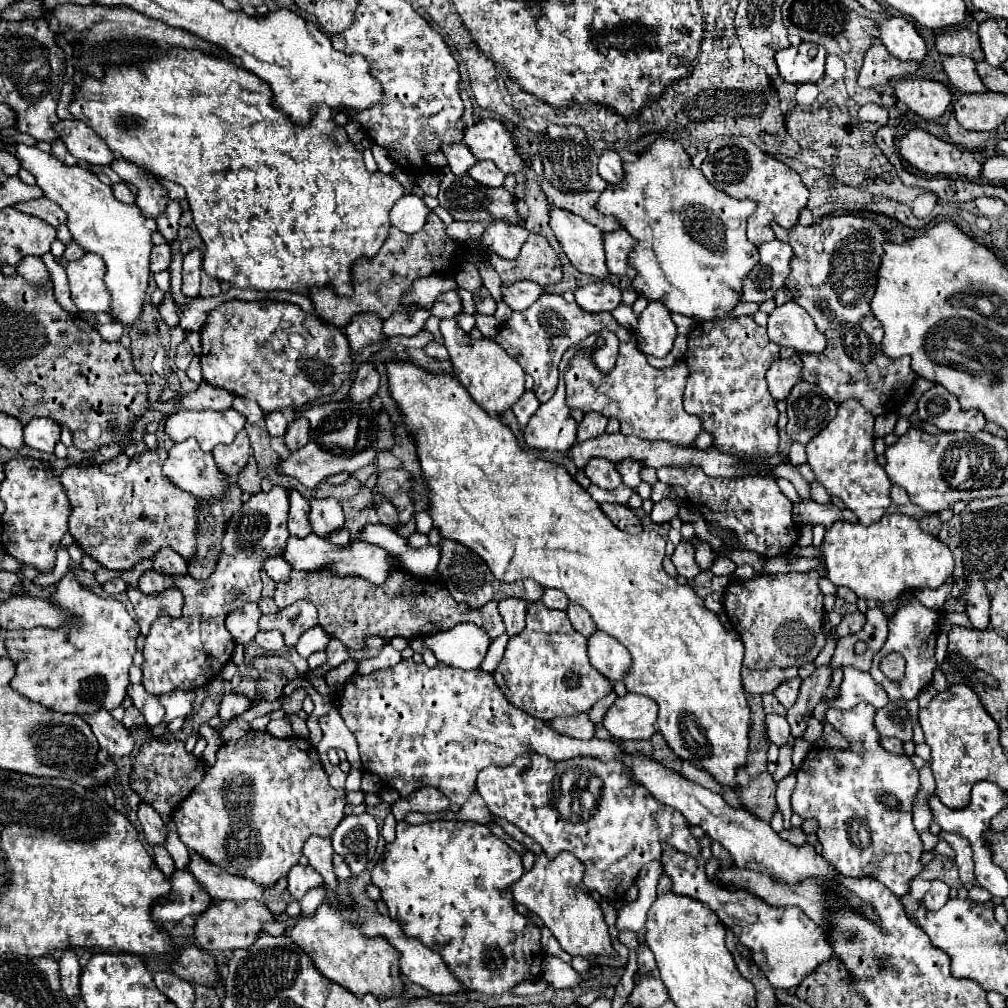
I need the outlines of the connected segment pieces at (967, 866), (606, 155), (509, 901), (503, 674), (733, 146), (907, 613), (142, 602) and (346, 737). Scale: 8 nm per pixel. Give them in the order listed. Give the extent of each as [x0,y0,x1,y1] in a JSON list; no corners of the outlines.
[[937,831,977,885],[599,149,625,185],[371,819,543,993],[493,601,613,721],[701,137,809,246],[869,599,941,701],[127,587,183,635],[317,709,361,767]]

